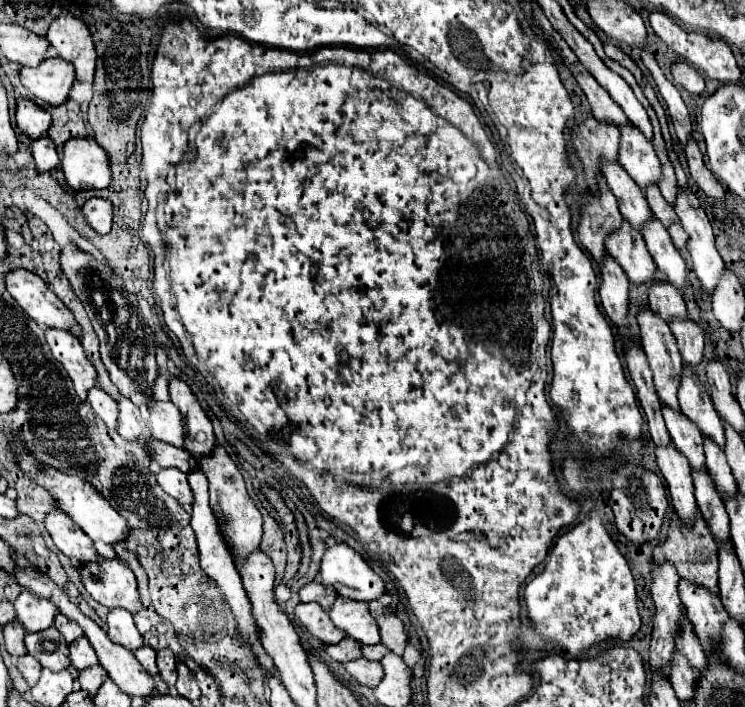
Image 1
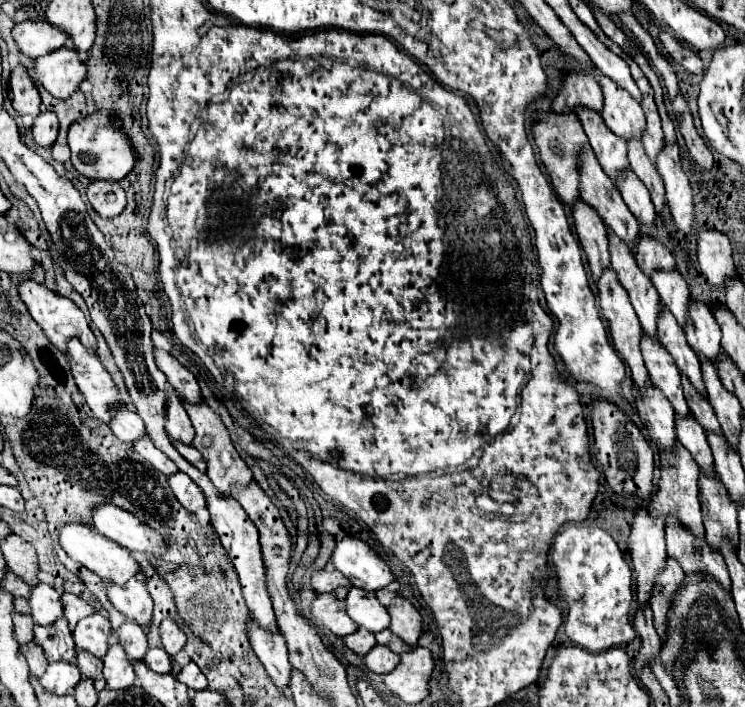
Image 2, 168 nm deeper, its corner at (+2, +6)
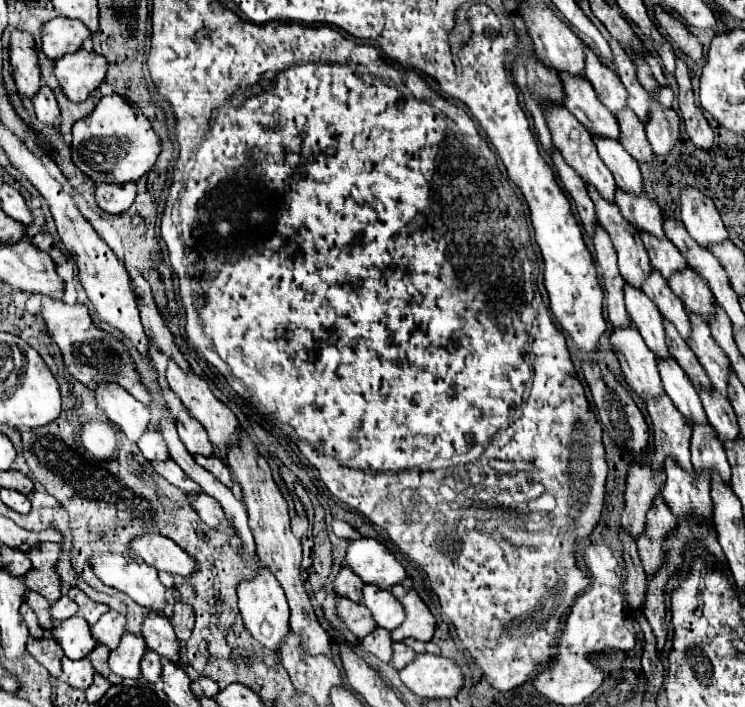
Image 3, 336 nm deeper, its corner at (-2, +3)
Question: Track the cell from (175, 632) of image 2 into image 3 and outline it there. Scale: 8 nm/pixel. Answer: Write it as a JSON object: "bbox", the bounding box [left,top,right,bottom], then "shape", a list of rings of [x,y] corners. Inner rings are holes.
{"bbox":[171,602,195,628],"shape":[[[177,602],[175,608],[173,608],[171,624],[173,626],[189,626],[189,628],[193,628],[193,624],[195,624],[195,610],[189,604]]]}

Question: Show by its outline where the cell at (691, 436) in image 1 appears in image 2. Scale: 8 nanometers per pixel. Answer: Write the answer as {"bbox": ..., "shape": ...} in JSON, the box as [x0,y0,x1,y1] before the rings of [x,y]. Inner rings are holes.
{"bbox":[641,337,689,419],"shape":[[[643,337],[641,351],[643,351],[643,359],[645,359],[645,367],[649,371],[651,383],[663,391],[663,395],[673,405],[675,415],[685,419],[689,415],[689,407],[685,403],[681,375],[673,363],[673,359],[669,359],[669,353],[661,347],[661,343],[653,343],[649,337]]]}

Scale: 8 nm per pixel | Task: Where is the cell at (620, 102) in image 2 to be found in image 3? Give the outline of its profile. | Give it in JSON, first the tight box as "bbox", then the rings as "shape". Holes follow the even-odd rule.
{"bbox":[585,46,627,114],"shape":[[[585,46],[585,76],[593,84],[599,100],[613,114],[627,106],[627,92],[617,78],[617,72],[613,68],[607,68],[589,46]]]}

